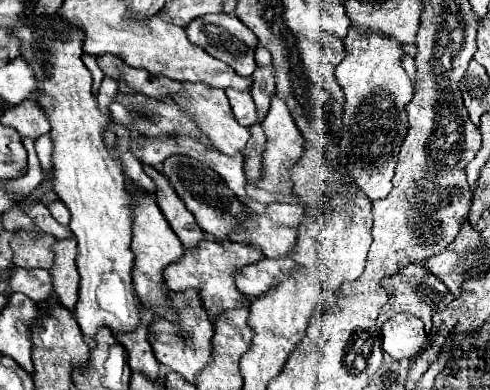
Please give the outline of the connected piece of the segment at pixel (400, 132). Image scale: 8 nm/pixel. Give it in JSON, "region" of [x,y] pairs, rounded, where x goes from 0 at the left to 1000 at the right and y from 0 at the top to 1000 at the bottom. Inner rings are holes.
{"region":[[[716,69],[708,95],[700,100],[700,115],[708,141],[684,172],[684,203],[704,238],[692,418],[729,469],[729,479],[757,515],[769,515],[786,510],[802,479],[802,433],[835,326],[827,269],[843,249],[843,213],[818,172],[818,110],[778,85],[733,90],[733,79]]]}

